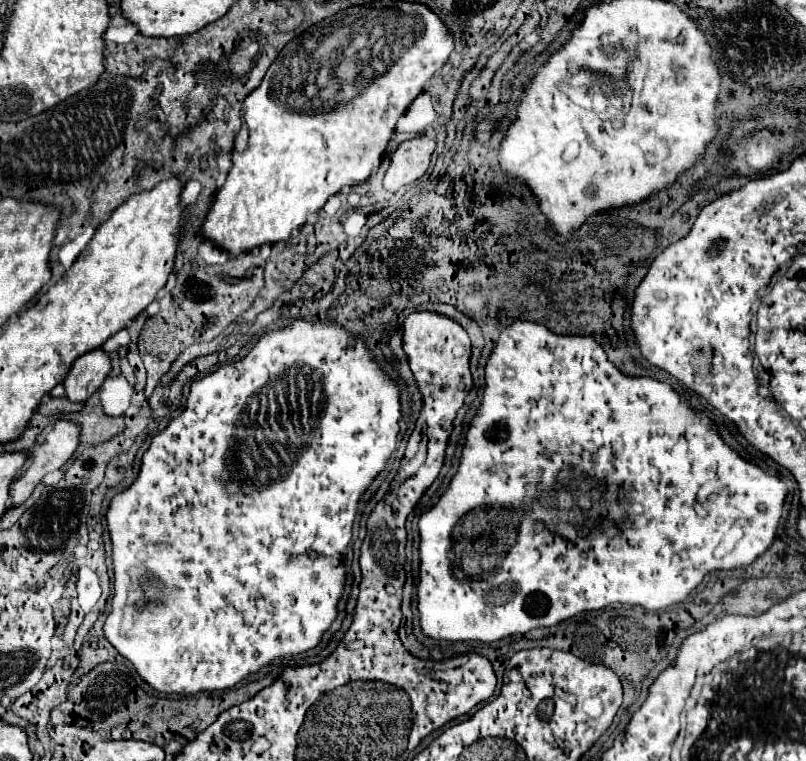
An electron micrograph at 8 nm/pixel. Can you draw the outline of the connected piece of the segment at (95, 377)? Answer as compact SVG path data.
M101 348L83 354L81 358L77 358L77 362L73 364L63 382L65 396L71 402L85 402L93 392L99 390L109 370L111 370L111 360Z

